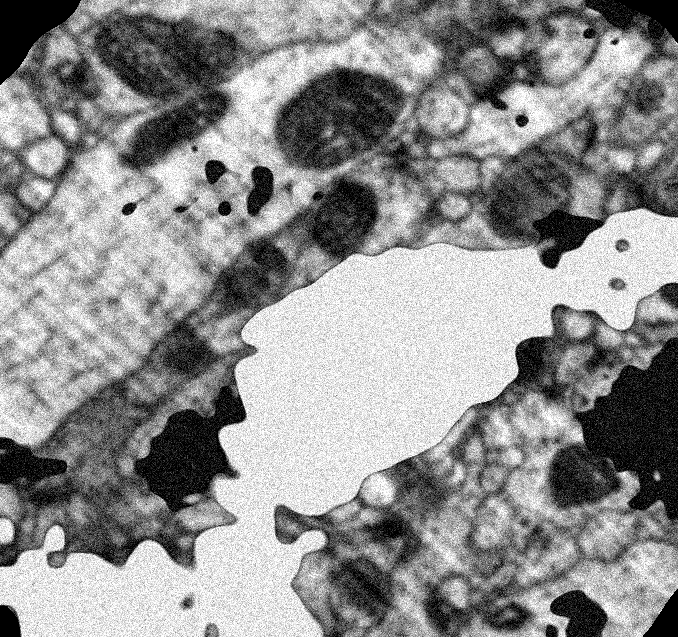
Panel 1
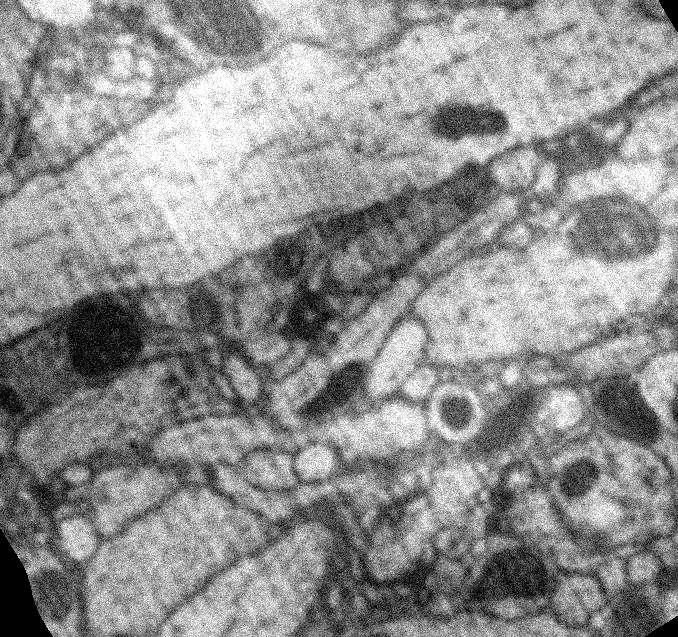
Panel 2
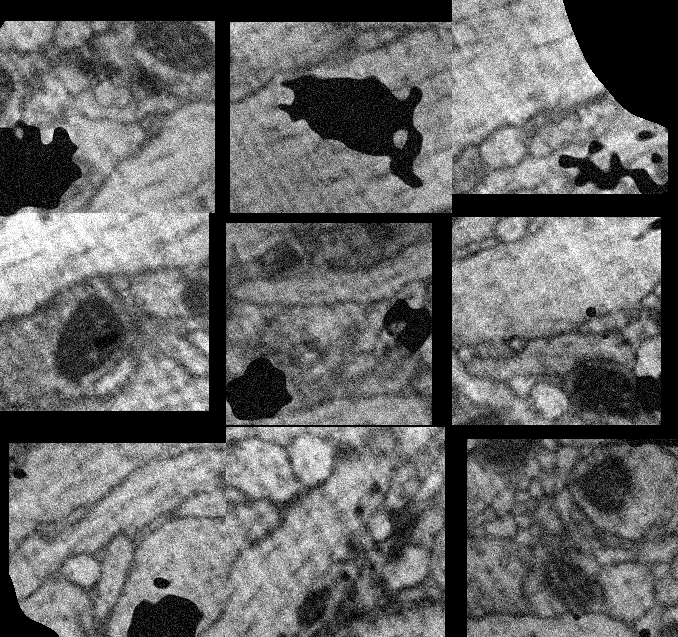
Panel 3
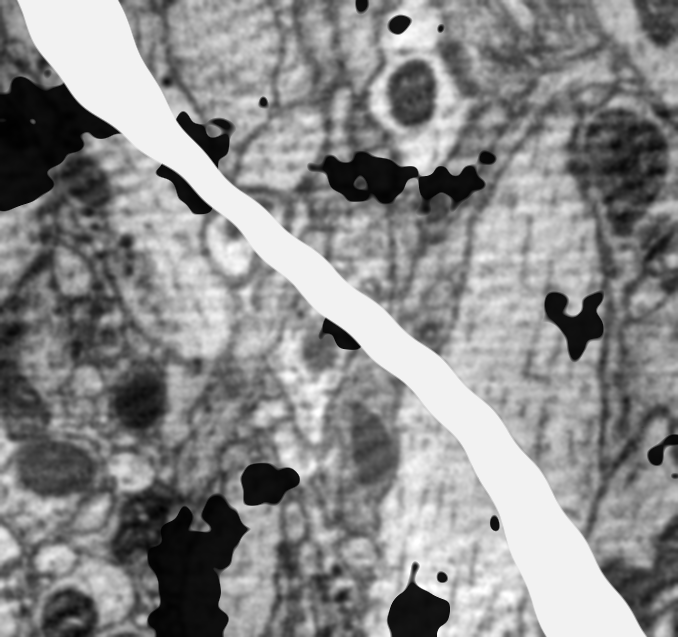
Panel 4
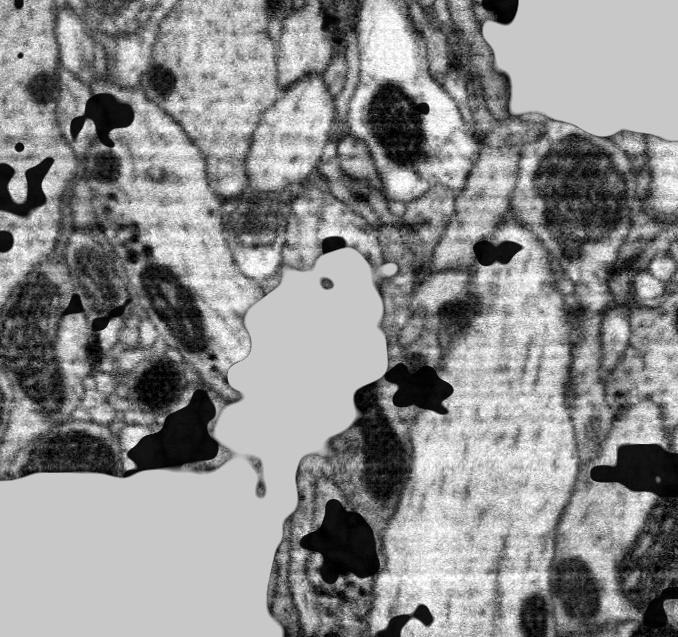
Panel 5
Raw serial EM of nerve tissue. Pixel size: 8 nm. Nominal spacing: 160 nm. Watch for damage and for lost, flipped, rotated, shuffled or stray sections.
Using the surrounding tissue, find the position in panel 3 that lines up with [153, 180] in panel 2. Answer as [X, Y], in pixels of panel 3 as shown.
[135, 209]

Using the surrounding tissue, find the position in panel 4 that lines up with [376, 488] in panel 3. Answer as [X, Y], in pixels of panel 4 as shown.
[156, 280]

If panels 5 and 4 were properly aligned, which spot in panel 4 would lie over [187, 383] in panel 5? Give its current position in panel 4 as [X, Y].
[167, 400]

